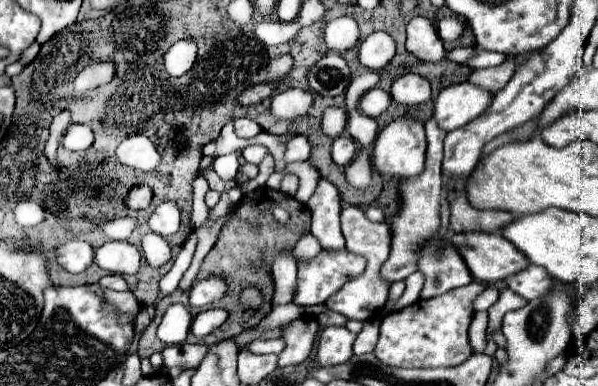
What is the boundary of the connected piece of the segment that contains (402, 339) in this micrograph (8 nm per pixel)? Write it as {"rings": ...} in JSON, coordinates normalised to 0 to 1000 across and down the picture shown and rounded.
{"rings":[[[786,731],[783,741],[759,746],[739,767],[699,777],[676,803],[645,813],[639,824],[635,881],[625,907],[629,927],[666,953],[729,953],[773,943],[789,917],[783,891],[783,845],[793,819],[789,782],[809,746],[809,736]]]}

